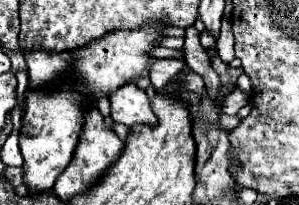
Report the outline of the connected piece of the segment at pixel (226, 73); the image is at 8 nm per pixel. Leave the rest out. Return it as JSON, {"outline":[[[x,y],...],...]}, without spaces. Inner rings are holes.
{"outline":[[[219,56],[211,58],[210,63],[213,69],[220,77],[220,82],[221,86],[223,86],[223,91],[224,85],[225,87],[231,87],[235,85],[238,77],[243,74],[243,69],[241,67],[233,68],[225,64]]]}

